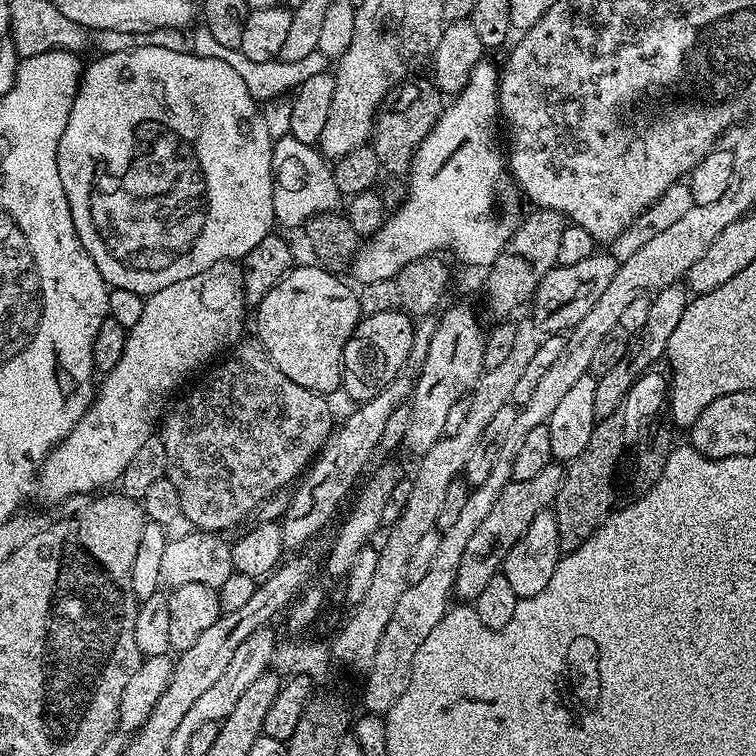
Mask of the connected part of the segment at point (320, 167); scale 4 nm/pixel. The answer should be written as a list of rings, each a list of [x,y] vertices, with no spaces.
[[[291,134],[276,138],[272,145],[272,179],[275,184],[272,193],[276,224],[299,229],[322,212],[337,211],[341,207],[342,197],[338,186],[334,186],[332,169],[333,165],[322,155],[319,147],[298,142],[298,138]]]

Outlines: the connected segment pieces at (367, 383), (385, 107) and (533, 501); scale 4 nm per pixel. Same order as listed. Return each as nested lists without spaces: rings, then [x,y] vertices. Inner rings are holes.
[[[403,310],[387,312],[386,314],[370,314],[361,323],[356,325],[354,334],[344,347],[344,379],[342,392],[345,392],[352,402],[363,402],[377,396],[399,372],[404,371],[404,364],[410,354],[410,346],[414,342],[414,320],[409,313]]]
[[[406,78],[400,84],[395,84],[376,112],[370,147],[378,154],[378,162],[385,173],[407,173],[412,167],[416,148],[426,138],[426,134],[430,134],[437,118],[444,113],[446,107],[445,97],[431,79],[412,79]]]
[[[552,461],[548,463],[539,474],[533,478],[513,480],[503,488],[489,514],[474,530],[473,537],[466,544],[462,561],[459,562],[458,574],[455,576],[453,588],[455,597],[462,598],[464,602],[475,601],[478,594],[482,594],[483,587],[496,576],[503,567],[504,558],[514,543],[518,542],[522,534],[529,529],[534,515],[549,509],[556,500],[561,482],[564,480],[565,469],[561,463]]]

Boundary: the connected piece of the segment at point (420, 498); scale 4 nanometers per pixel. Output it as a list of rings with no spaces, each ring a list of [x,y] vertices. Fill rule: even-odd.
[[[524,318],[524,321],[519,321],[509,356],[500,365],[487,369],[467,397],[470,410],[462,421],[462,427],[455,434],[441,436],[438,442],[434,442],[434,446],[430,446],[430,450],[426,450],[419,457],[420,465],[416,468],[416,476],[411,477],[410,498],[404,500],[397,520],[391,521],[389,528],[392,529],[389,530],[384,545],[379,545],[380,557],[378,566],[374,566],[374,579],[370,581],[370,590],[366,590],[366,598],[362,598],[362,602],[358,602],[351,609],[352,613],[349,614],[344,629],[330,640],[331,659],[337,665],[340,663],[352,672],[364,674],[374,662],[374,654],[378,654],[378,642],[382,642],[382,634],[386,634],[386,622],[390,622],[394,606],[398,606],[398,598],[402,598],[410,583],[412,555],[414,550],[418,550],[418,542],[422,542],[422,538],[436,528],[438,514],[442,514],[442,502],[446,500],[447,487],[463,473],[474,446],[478,446],[494,414],[498,414],[502,406],[510,403],[514,385],[525,372],[530,358],[534,358],[541,339],[541,333],[531,319]]]

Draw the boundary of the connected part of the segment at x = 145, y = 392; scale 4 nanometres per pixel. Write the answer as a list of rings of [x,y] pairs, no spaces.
[[[235,260],[218,262],[210,266],[210,270],[202,270],[202,274],[194,274],[194,278],[182,278],[182,282],[174,282],[174,286],[166,286],[147,297],[138,326],[128,329],[126,350],[122,350],[118,366],[114,366],[114,370],[110,370],[101,379],[104,380],[101,384],[99,381],[92,404],[78,426],[74,426],[74,430],[70,430],[63,442],[56,445],[44,459],[38,472],[38,492],[40,488],[41,494],[50,503],[56,504],[59,500],[60,503],[66,502],[83,492],[96,494],[115,485],[126,470],[130,458],[134,458],[136,451],[145,444],[146,438],[157,431],[169,403],[168,395],[187,376],[195,377],[201,369],[211,365],[221,354],[227,353],[243,337],[240,335],[244,332],[244,311],[246,305],[242,270]]]

